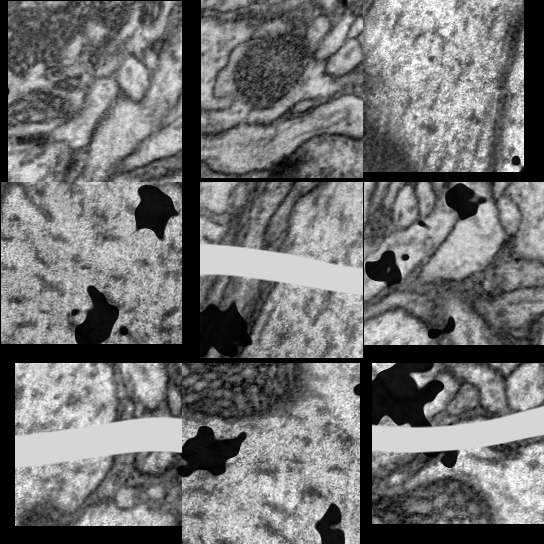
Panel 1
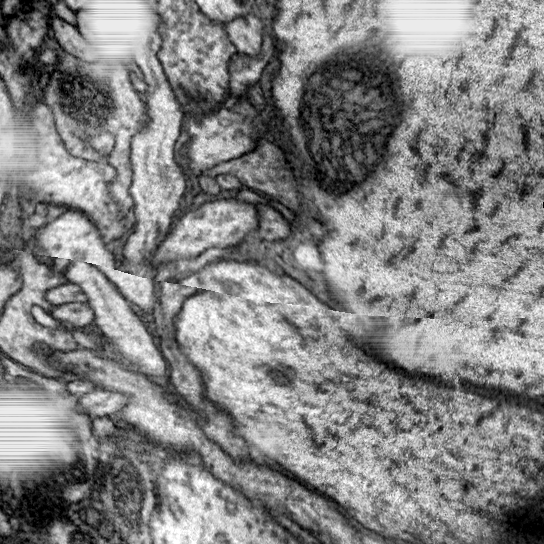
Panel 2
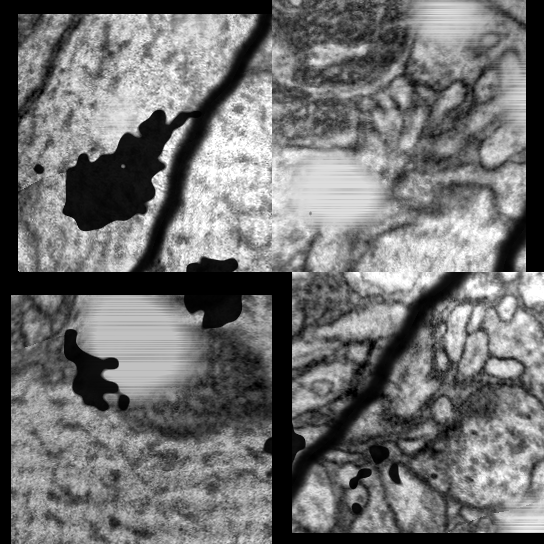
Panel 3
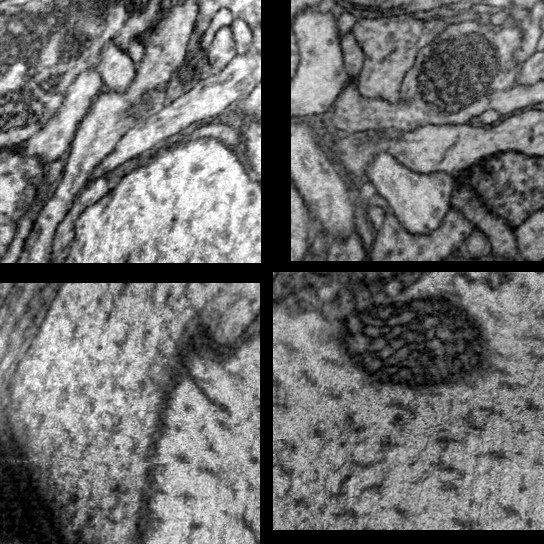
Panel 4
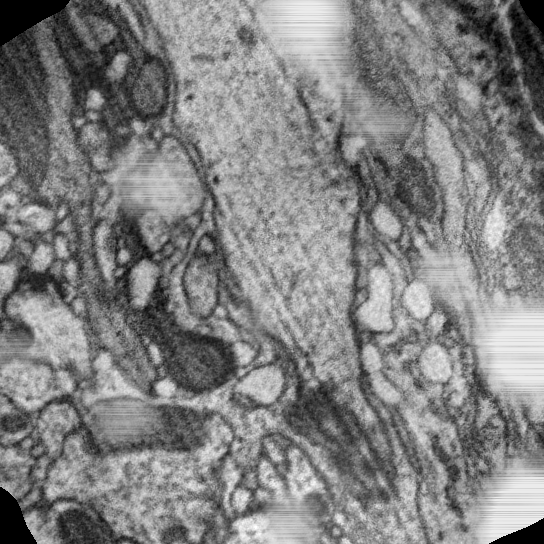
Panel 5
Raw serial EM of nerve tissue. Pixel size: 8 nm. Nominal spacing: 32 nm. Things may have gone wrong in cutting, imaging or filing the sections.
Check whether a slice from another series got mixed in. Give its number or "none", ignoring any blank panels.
5

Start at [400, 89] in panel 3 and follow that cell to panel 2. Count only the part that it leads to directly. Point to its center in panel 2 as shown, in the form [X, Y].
[75, 386]

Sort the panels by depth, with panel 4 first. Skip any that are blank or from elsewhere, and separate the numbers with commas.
4, 1, 2, 3

